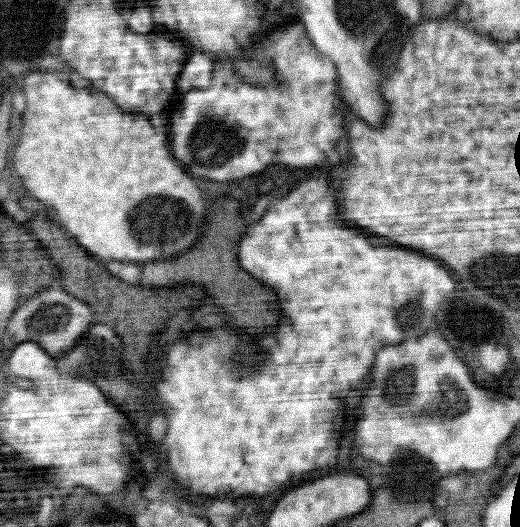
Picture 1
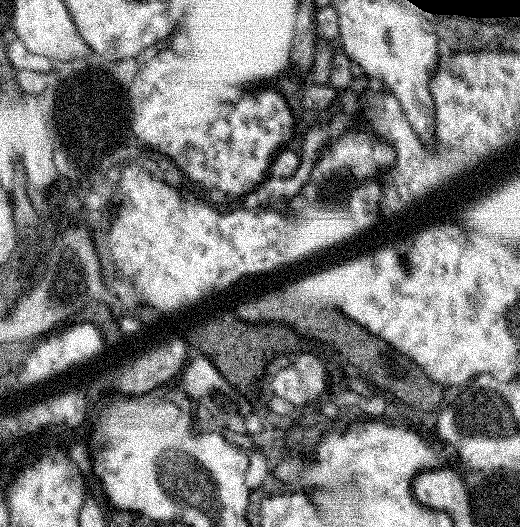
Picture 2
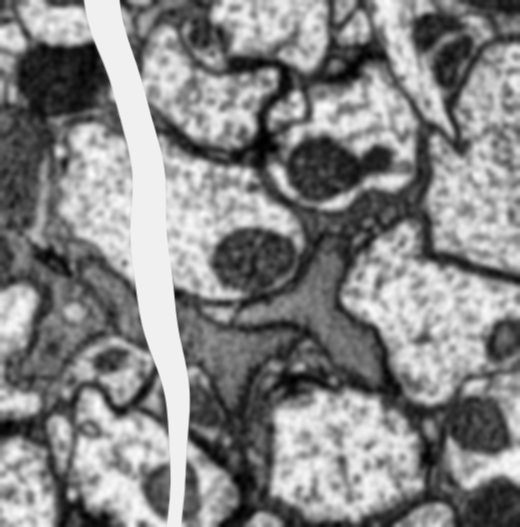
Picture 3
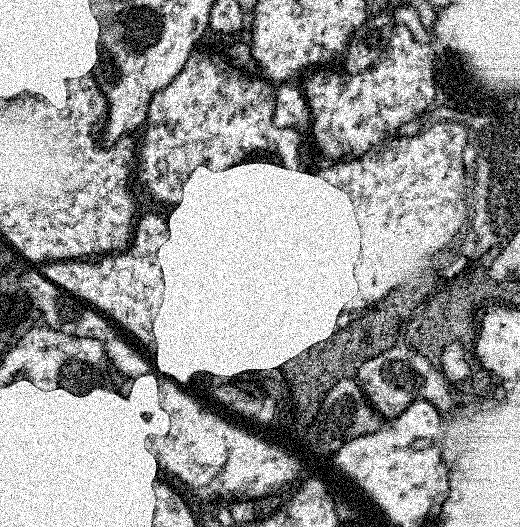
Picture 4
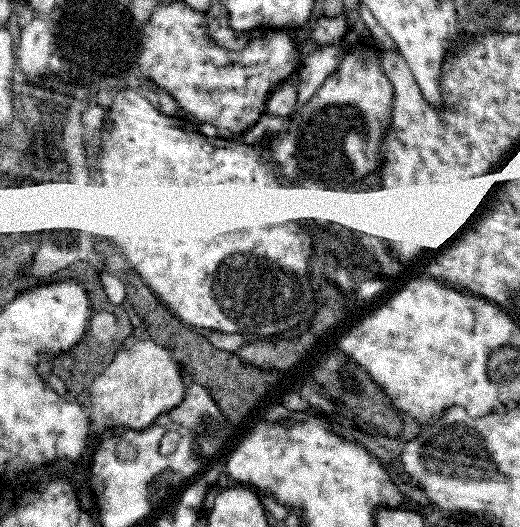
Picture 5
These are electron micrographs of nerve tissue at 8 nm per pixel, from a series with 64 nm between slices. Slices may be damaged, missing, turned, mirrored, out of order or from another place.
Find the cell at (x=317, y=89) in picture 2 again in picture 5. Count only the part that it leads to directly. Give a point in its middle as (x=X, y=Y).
(x=329, y=30)

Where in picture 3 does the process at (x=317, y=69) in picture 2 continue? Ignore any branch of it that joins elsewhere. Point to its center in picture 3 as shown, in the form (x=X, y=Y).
(x=344, y=1)

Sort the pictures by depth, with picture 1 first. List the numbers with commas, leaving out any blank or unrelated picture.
1, 4, 3, 5, 2

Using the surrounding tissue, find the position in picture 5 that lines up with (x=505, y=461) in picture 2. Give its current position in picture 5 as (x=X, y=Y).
(x=472, y=501)

